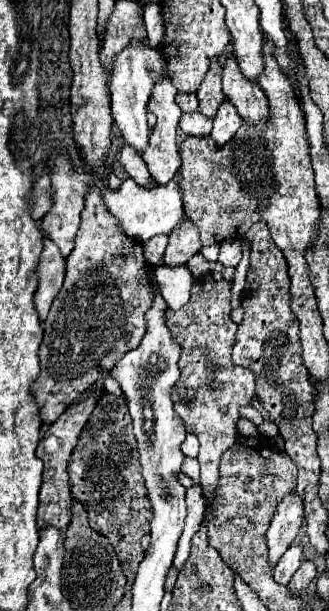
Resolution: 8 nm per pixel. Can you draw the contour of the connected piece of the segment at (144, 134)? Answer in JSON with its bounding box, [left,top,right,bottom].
[110,40,166,154]

